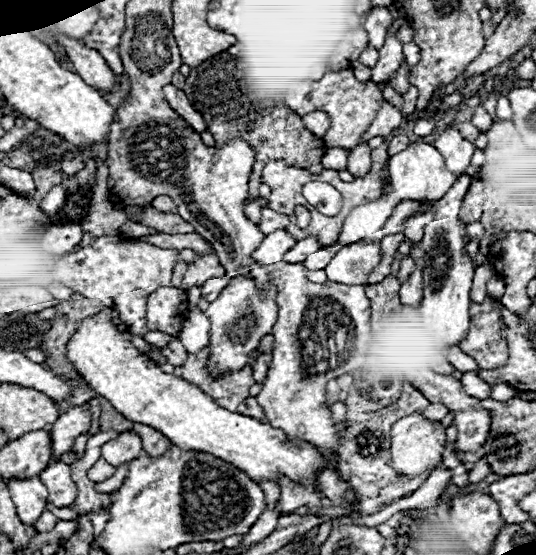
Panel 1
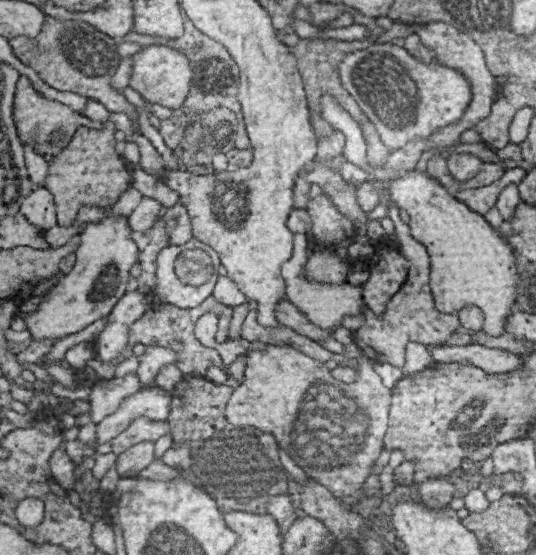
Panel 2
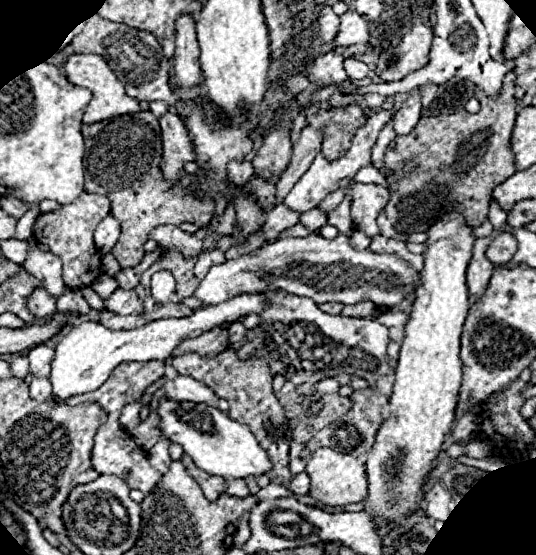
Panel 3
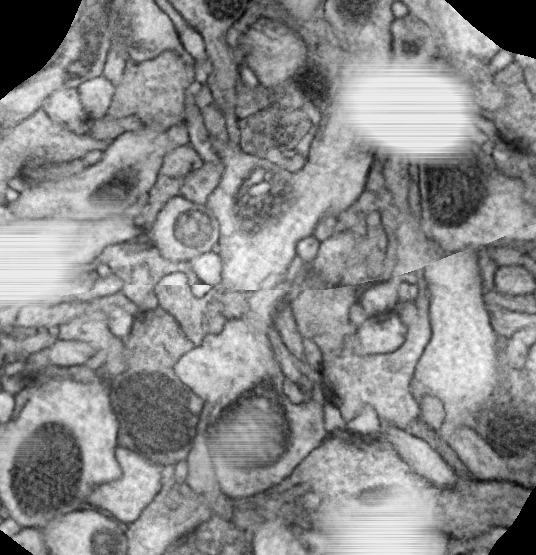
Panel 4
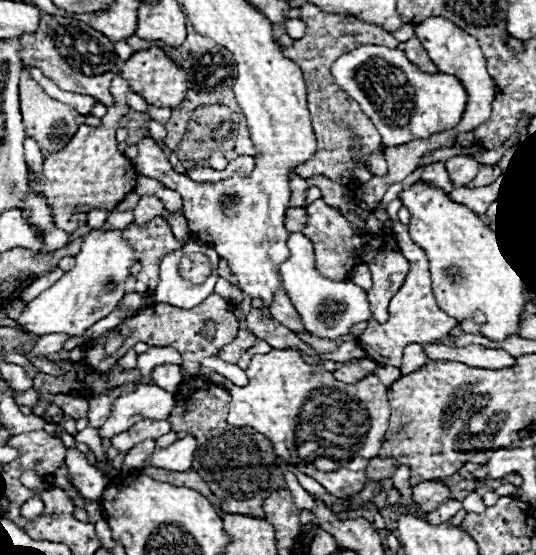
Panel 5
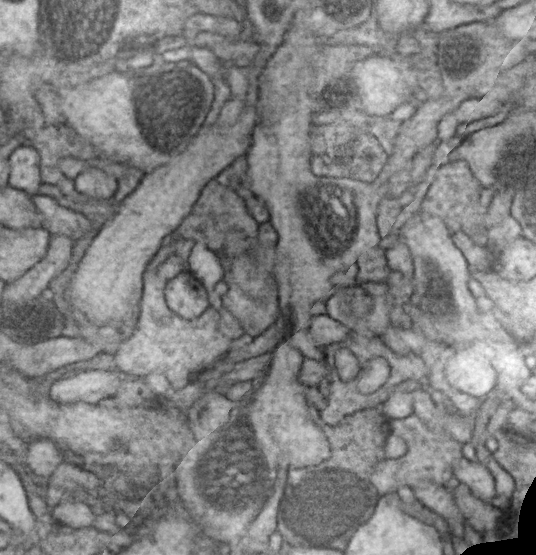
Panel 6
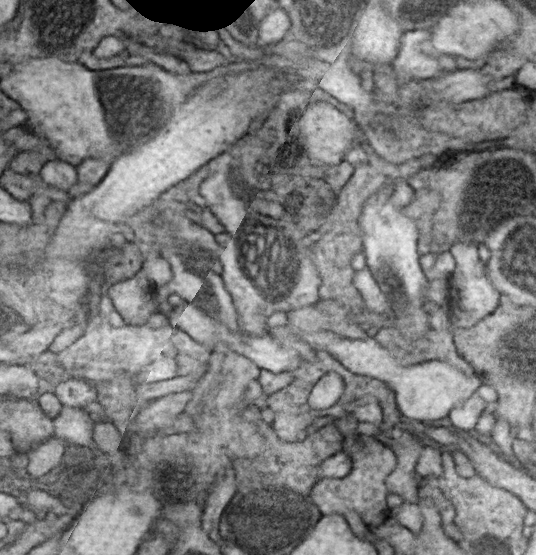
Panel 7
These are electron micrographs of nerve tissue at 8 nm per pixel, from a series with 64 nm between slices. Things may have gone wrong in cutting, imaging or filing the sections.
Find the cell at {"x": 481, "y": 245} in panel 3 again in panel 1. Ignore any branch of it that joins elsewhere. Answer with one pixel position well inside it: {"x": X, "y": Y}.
{"x": 152, "y": 443}

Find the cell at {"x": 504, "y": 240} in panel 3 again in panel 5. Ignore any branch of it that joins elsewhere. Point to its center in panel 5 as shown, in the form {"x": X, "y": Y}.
{"x": 462, "y": 169}

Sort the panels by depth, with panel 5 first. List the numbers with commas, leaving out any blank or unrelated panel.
5, 2, 4, 6, 1, 7, 3

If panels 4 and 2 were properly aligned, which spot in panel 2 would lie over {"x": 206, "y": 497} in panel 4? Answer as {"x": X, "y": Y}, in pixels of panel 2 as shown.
{"x": 325, "y": 508}

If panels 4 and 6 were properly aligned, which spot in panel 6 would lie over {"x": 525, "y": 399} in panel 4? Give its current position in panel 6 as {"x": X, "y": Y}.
{"x": 29, "y": 285}

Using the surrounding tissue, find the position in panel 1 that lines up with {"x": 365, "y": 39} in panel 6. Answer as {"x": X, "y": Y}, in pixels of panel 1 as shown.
{"x": 422, "y": 491}

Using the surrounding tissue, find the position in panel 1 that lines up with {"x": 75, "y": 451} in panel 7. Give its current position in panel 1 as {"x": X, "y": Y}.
{"x": 46, "y": 182}

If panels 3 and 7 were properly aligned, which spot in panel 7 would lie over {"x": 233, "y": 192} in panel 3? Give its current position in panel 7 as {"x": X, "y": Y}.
{"x": 211, "y": 416}

